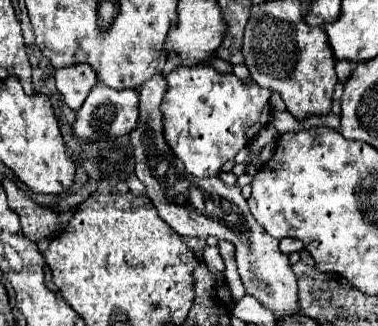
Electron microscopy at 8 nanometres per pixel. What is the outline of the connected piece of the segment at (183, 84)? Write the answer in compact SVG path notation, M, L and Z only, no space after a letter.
M177 66L165 78L167 78L167 92L161 102L165 142L171 148L171 152L185 164L185 170L191 176L197 178L217 176L221 166L227 160L235 158L235 154L243 146L247 146L271 118L271 106L269 106L271 90L259 88L255 82L243 84L235 74L221 74L213 66Z

